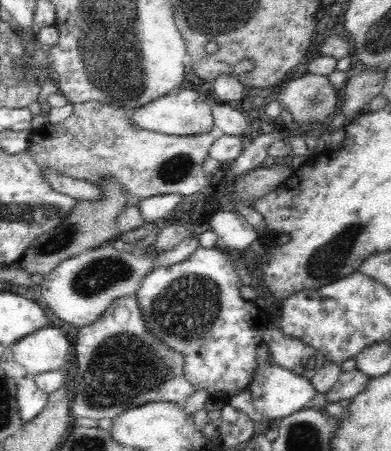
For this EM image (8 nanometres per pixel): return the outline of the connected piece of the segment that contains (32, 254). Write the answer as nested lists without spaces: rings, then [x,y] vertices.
[[[107,178],[106,181],[91,182],[95,184],[102,192],[97,200],[75,200],[75,205],[61,222],[53,229],[38,237],[24,251],[23,257],[17,262],[17,267],[25,269],[29,275],[39,273],[45,276],[64,259],[74,258],[82,254],[85,249],[99,247],[105,241],[112,241],[117,238],[119,231],[117,229],[117,216],[127,207],[130,195],[124,191],[120,183],[115,178]]]

